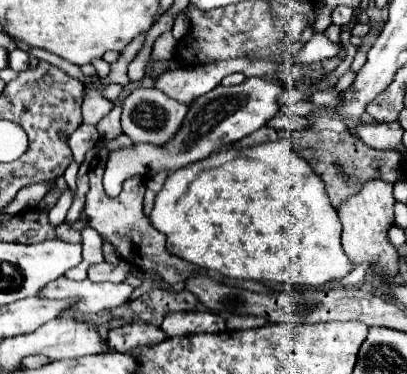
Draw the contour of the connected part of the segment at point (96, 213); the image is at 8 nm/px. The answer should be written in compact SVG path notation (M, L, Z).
M121 133L119 137L111 139L105 143L105 147L101 147L95 157L91 159L89 163L89 193L87 193L87 201L85 201L85 213L89 217L89 225L99 233L103 235L107 241L111 241L119 253L119 257L127 263L133 263L135 267L139 269L149 269L149 271L157 271L167 283L179 283L179 281L185 281L189 277L189 273L193 271L201 271L199 267L195 269L189 261L185 259L179 259L175 255L171 255L167 251L167 237L163 233L159 233L149 221L147 217L143 215L143 195L145 195L145 189L147 189L147 177L141 177L141 175L135 175L135 177L129 177L125 183L123 183L123 191L111 199L105 195L103 187L101 187L101 177L105 173L105 163L107 163L107 157L111 151L119 151L119 149L127 149L131 147L131 141L125 133Z

